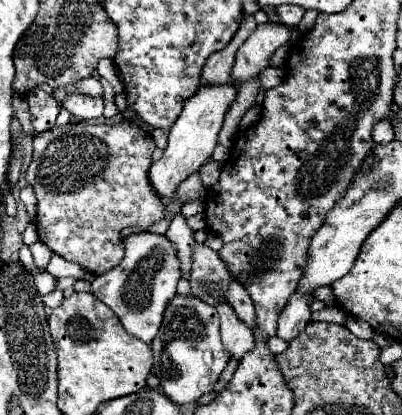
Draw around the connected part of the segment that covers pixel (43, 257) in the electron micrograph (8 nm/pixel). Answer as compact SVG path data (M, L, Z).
M35 242L35 244L31 244L29 248L31 248L31 252L33 252L35 266L41 268L41 270L45 270L47 264L49 264L49 260L51 260L51 256L53 256L53 252L51 252L43 242Z

